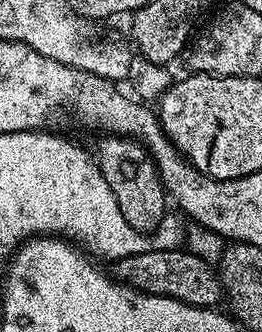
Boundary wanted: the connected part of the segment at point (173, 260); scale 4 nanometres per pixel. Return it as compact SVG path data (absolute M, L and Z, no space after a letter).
M149 247L144 253L118 258L114 265L116 269L114 272L120 280L132 283L144 292L159 293L163 297L172 297L190 305L204 307L218 306L220 304L218 301L222 302L225 297L225 288L216 266L183 247L177 249Z

